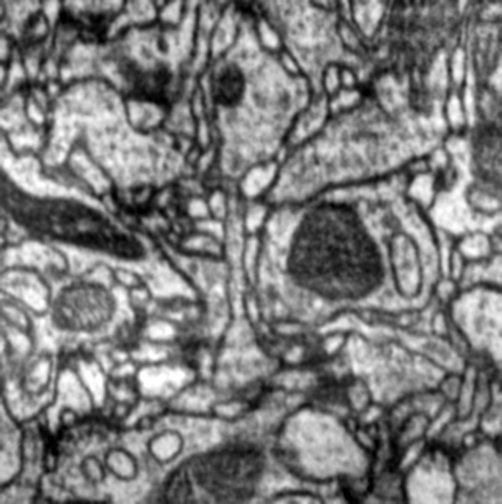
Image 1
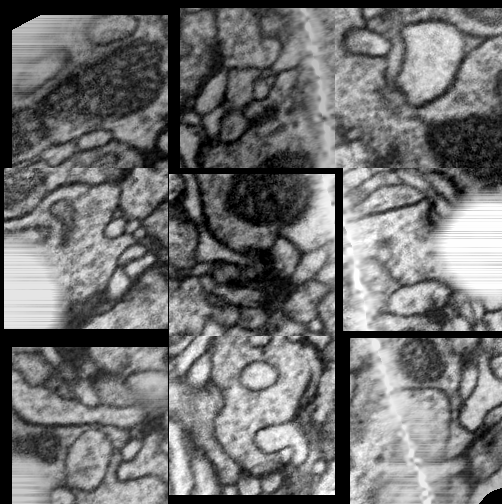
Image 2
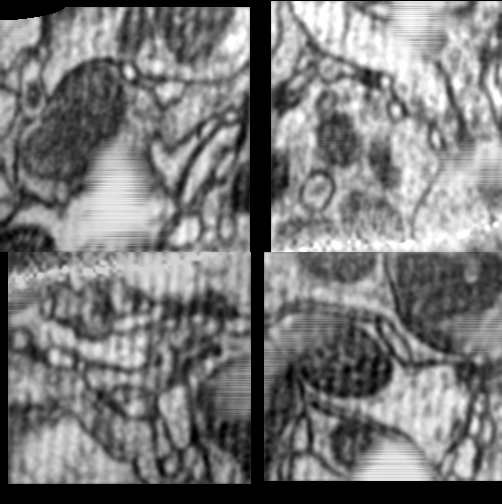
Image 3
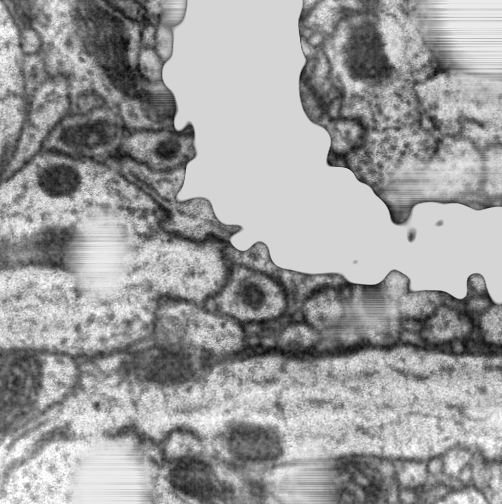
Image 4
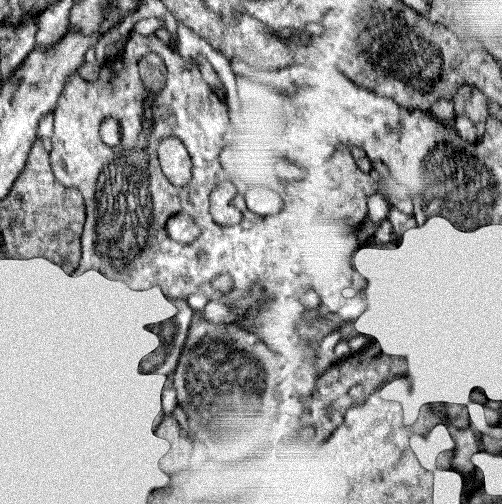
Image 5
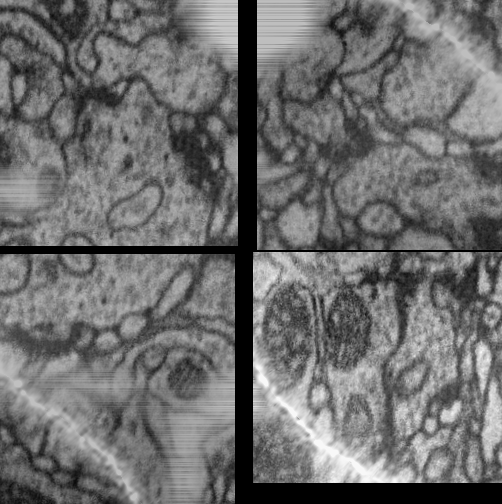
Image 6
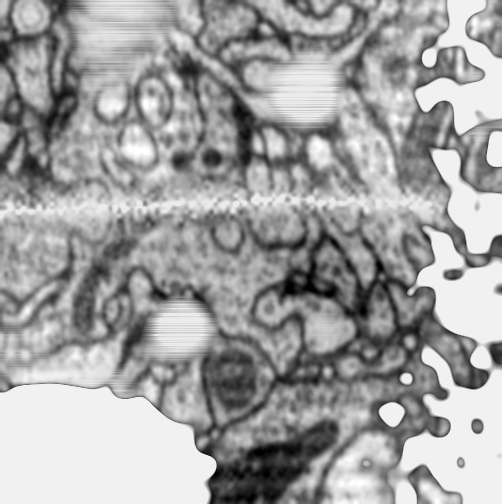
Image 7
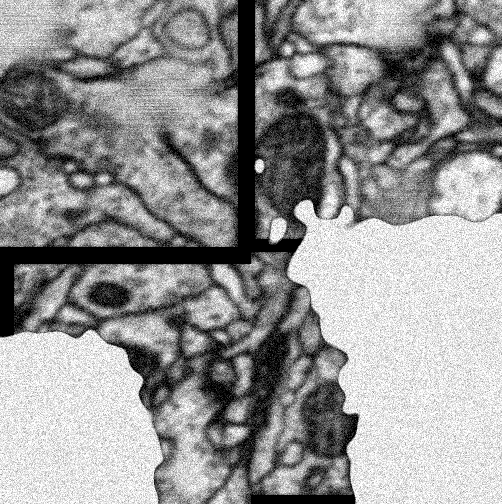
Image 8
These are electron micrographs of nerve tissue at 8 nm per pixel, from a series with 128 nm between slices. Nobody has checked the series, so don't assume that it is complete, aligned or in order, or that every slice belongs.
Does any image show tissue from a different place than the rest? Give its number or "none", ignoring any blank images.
4

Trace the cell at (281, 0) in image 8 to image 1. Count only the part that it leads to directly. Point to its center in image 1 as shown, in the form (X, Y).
(475, 246)

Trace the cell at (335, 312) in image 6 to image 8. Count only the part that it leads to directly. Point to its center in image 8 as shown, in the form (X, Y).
(103, 122)

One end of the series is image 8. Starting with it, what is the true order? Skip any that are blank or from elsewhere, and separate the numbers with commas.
8, 1, 2, 6, 7, 5, 3

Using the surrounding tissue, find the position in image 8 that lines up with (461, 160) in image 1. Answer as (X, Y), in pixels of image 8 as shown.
(167, 52)

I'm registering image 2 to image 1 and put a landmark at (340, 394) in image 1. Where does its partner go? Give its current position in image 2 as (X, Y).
(383, 94)

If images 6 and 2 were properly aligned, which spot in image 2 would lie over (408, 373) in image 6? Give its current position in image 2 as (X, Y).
(68, 212)

